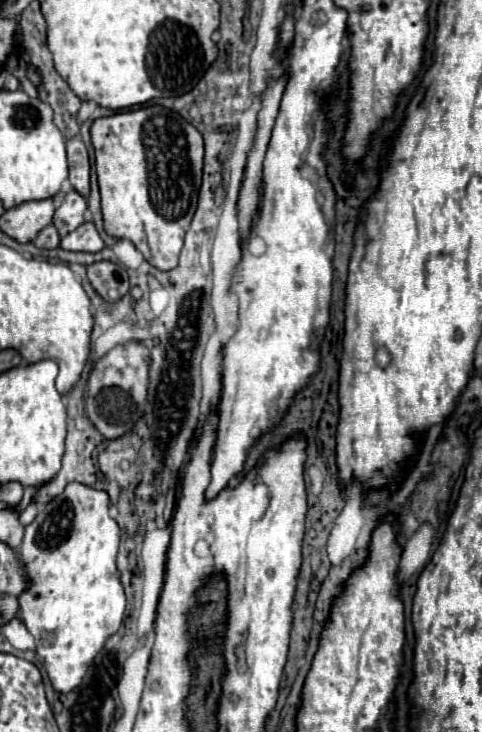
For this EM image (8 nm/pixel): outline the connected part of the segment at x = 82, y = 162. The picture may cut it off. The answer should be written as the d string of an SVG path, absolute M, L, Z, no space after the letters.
M81 138L67 140L67 160L69 160L69 182L79 194L89 196L89 156Z

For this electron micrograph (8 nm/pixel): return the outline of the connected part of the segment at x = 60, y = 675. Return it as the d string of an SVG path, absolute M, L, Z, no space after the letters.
M79 482L67 484L63 494L51 502L39 506L37 518L25 528L21 544L21 560L25 562L27 574L33 586L19 598L21 618L37 642L37 654L45 658L43 666L57 692L71 692L83 680L89 664L103 648L105 640L113 636L125 614L125 592L117 578L117 546L121 530L109 516L109 494Z

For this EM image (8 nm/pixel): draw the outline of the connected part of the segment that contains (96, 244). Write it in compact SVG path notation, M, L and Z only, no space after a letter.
M85 222L79 226L75 232L67 234L61 240L63 250L73 250L73 252L99 252L105 248L105 242L101 240L97 228L93 222Z

